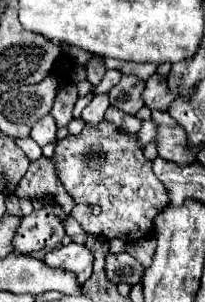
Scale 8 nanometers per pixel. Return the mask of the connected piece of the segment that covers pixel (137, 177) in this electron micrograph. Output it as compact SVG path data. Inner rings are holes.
M100 121L98 125L88 125L80 135L68 135L56 143L54 151L54 167L58 169L58 179L62 181L68 195L74 199L72 217L82 225L82 229L94 237L102 237L106 241L120 239L124 243L138 241L142 237L150 237L154 229L156 215L166 209L166 187L154 177L152 161L144 157L144 149L138 143L136 133L122 133L116 125L108 121ZM92 207L100 207L100 215L92 215Z

